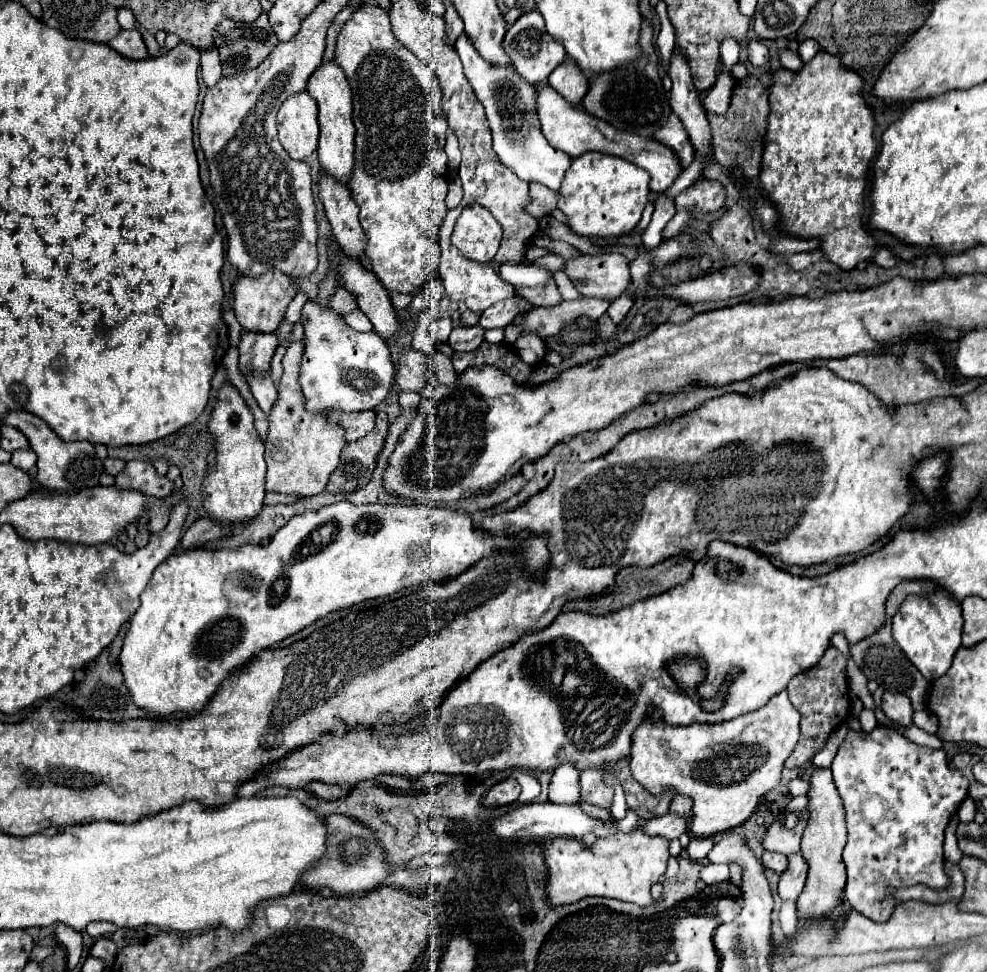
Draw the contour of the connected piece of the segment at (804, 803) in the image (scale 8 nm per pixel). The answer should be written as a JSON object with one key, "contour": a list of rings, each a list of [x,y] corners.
{"contour":[[[792,797],[776,821],[766,831],[762,845],[766,851],[794,855],[800,851],[804,825],[808,823],[808,797]]]}

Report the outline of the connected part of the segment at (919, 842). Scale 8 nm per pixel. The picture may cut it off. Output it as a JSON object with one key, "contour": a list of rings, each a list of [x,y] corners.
{"contour":[[[876,725],[870,733],[850,731],[842,741],[830,769],[846,811],[848,843],[844,847],[844,863],[848,871],[848,883],[844,899],[852,905],[852,909],[874,921],[886,921],[892,909],[898,905],[898,901],[892,897],[886,899],[888,887],[926,883],[934,889],[944,889],[948,885],[948,877],[942,871],[944,829],[968,795],[968,779],[962,775],[962,771],[948,767],[944,749],[934,751],[916,745],[898,731]]]}

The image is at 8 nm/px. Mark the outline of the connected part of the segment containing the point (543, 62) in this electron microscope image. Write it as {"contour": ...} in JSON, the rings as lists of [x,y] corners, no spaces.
{"contour":[[[528,11],[524,13],[514,25],[508,27],[506,37],[504,37],[504,51],[508,57],[514,61],[516,71],[528,81],[528,83],[540,83],[546,81],[548,75],[566,59],[566,51],[562,45],[558,45],[552,35],[548,35],[544,27],[544,19],[538,11]]]}

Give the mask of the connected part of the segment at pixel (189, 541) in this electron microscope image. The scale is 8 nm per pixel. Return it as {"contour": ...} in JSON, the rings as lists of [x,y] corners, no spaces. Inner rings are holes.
{"contour":[[[198,519],[180,539],[180,549],[196,549],[196,547],[204,547],[208,541],[224,537],[224,533],[228,533],[230,529],[222,527],[220,523],[212,521],[212,519]]]}

